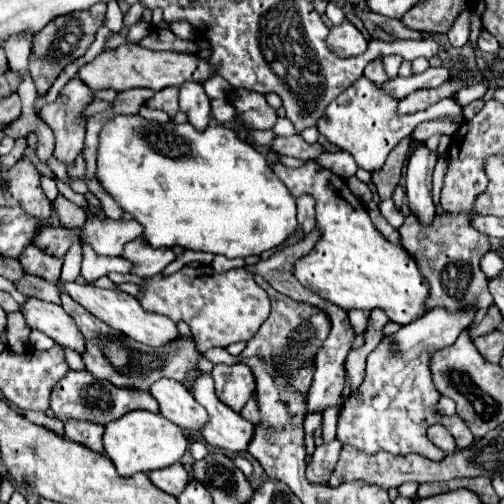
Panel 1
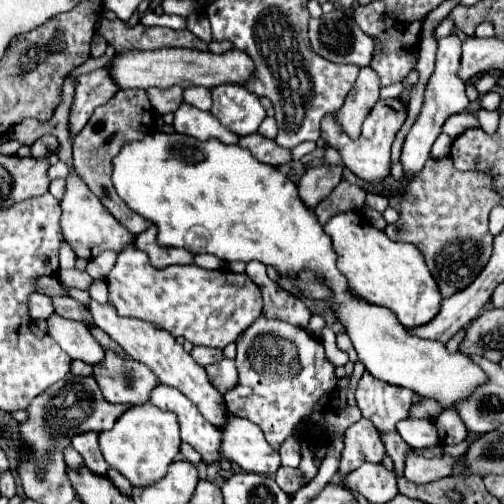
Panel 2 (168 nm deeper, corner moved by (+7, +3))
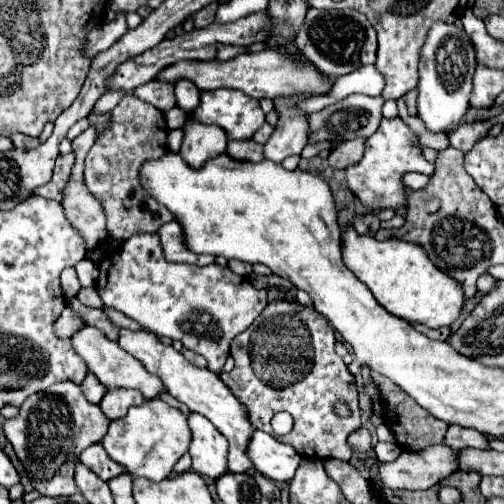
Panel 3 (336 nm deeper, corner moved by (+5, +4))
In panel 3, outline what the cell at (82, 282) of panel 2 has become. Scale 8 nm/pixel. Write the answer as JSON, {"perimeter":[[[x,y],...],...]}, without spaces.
{"perimeter":[[[71,267],[71,269],[65,269],[65,271],[61,273],[61,289],[63,289],[63,295],[65,295],[67,299],[75,297],[77,291],[81,289],[79,279],[77,279],[77,273],[75,273],[73,267]]]}

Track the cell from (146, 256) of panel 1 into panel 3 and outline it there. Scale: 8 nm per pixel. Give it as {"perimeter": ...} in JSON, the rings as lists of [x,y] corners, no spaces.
{"perimeter":[[[171,221],[167,225],[163,225],[159,231],[157,231],[159,239],[161,239],[161,247],[163,247],[163,253],[165,253],[165,259],[171,261],[171,263],[191,263],[191,265],[209,265],[213,263],[213,255],[197,255],[197,253],[191,253],[185,249],[183,245],[183,233],[181,233],[181,227],[179,223]]]}

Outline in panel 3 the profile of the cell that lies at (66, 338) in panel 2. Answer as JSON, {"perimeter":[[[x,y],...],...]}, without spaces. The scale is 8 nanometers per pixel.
{"perimeter":[[[81,327],[79,331],[75,331],[71,335],[71,345],[75,349],[75,353],[79,353],[79,357],[83,357],[83,361],[87,363],[89,371],[97,375],[97,379],[107,387],[127,387],[127,389],[139,389],[145,399],[155,399],[161,391],[165,391],[165,387],[161,385],[159,377],[151,375],[133,355],[129,355],[127,351],[123,351],[115,341],[109,341],[99,329],[95,327]]]}

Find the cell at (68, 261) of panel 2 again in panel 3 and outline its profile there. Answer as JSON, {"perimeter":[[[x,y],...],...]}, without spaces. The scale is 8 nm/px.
{"perimeter":[[[83,259],[79,261],[79,265],[75,265],[75,271],[79,275],[79,281],[83,287],[93,287],[97,283],[97,277],[99,277],[99,271],[97,271],[97,265],[89,259]]]}

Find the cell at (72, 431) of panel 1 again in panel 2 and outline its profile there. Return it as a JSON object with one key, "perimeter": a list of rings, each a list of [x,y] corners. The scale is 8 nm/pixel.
{"perimeter":[[[79,434],[77,438],[73,438],[73,448],[83,456],[87,468],[93,474],[101,474],[105,476],[109,470],[109,464],[103,460],[101,450],[99,450],[99,442],[97,442],[97,434]]]}

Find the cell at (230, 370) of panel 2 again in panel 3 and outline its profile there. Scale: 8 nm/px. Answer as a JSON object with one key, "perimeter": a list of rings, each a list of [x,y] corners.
{"perimeter":[[[135,235],[123,241],[99,263],[99,269],[105,273],[103,283],[97,283],[99,295],[107,307],[125,313],[159,337],[183,341],[203,355],[209,367],[225,365],[233,337],[245,331],[267,305],[267,291],[255,289],[229,267],[167,263],[157,235]]]}

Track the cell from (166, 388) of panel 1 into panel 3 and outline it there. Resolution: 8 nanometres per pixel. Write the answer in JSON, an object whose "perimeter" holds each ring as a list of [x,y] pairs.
{"perimeter":[[[189,413],[187,421],[193,435],[189,447],[193,469],[211,479],[221,477],[227,471],[227,439],[199,413]]]}

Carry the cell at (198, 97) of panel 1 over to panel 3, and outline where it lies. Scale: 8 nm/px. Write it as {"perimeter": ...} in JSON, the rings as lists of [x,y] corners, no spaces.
{"perimeter":[[[187,119],[183,125],[181,155],[191,167],[203,165],[207,159],[225,153],[227,133],[219,125],[199,125],[199,121]]]}

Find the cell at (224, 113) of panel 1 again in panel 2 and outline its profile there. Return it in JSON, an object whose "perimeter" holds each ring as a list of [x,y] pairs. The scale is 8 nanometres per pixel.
{"perimeter":[[[187,88],[187,90],[183,90],[183,102],[193,106],[193,108],[199,108],[199,110],[209,110],[209,106],[213,104],[207,88]]]}

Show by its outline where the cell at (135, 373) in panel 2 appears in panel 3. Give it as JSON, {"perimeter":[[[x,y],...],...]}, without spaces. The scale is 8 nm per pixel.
{"perimeter":[[[113,389],[111,393],[105,393],[105,397],[101,399],[101,409],[103,413],[107,413],[109,419],[119,419],[125,417],[127,409],[131,405],[143,405],[145,397],[141,393],[137,393],[137,389]]]}

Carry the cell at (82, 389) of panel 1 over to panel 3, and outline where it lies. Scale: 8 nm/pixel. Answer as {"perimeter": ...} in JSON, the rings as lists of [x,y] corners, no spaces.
{"perimeter":[[[59,381],[43,393],[31,395],[19,409],[19,415],[5,421],[3,433],[13,445],[19,461],[25,465],[27,477],[35,491],[47,497],[69,497],[77,491],[73,467],[83,449],[101,441],[111,421],[97,403],[85,399],[79,385]]]}

